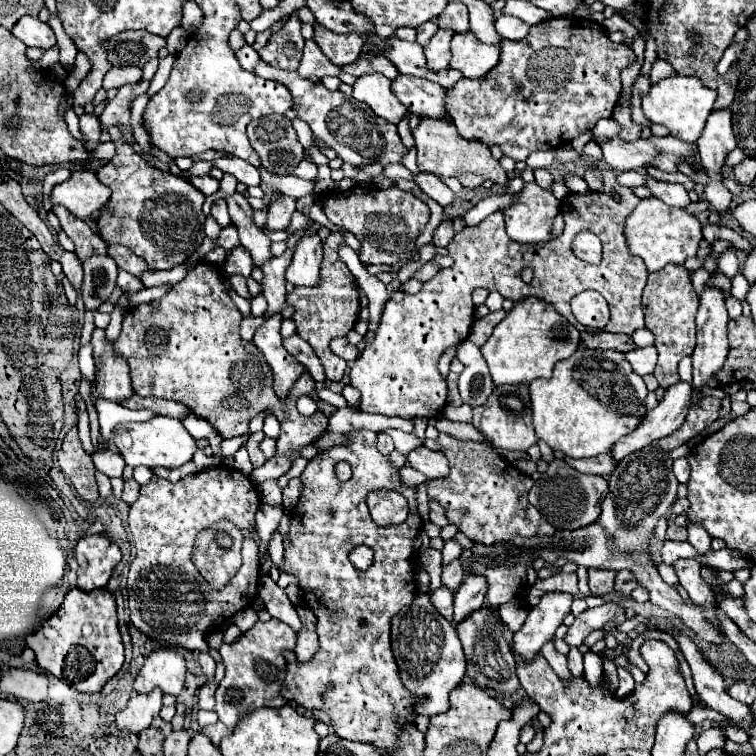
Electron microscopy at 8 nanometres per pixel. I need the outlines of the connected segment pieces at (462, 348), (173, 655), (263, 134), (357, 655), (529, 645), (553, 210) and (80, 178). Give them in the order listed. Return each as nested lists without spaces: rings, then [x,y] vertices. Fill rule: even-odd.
[[[464,340],[462,344],[458,344],[458,360],[464,364],[464,370],[458,378],[458,388],[460,388],[460,396],[464,400],[464,404],[468,406],[482,406],[488,396],[494,390],[490,372],[488,372],[488,364],[480,352],[480,348],[476,344],[472,344],[470,340]]]
[[[160,648],[146,658],[140,674],[134,680],[134,690],[138,694],[148,694],[154,688],[160,688],[164,694],[178,696],[184,686],[184,676],[184,658],[176,650]]]
[[[282,114],[252,120],[248,124],[248,138],[262,166],[276,174],[292,174],[304,158],[304,148],[292,128],[292,120]]]
[[[356,430],[350,432],[350,442],[346,446],[336,446],[326,452],[326,456],[312,458],[302,472],[304,492],[300,496],[298,506],[292,510],[292,526],[290,526],[290,546],[284,550],[284,570],[294,574],[300,580],[300,588],[304,592],[304,602],[310,610],[314,610],[318,618],[318,636],[320,650],[306,664],[288,664],[286,682],[282,686],[282,696],[286,700],[294,700],[296,704],[322,710],[332,718],[336,734],[340,738],[368,742],[378,746],[382,752],[394,750],[396,734],[406,720],[412,720],[412,694],[402,686],[398,678],[398,666],[390,648],[390,618],[406,604],[410,604],[416,596],[414,584],[414,568],[412,568],[412,538],[422,530],[422,520],[416,510],[414,488],[402,486],[398,478],[398,468],[394,468],[388,456],[382,456],[376,448],[376,432]],[[338,460],[346,460],[352,466],[352,478],[348,482],[340,482],[334,474],[334,464]],[[374,490],[396,490],[400,492],[410,506],[408,518],[400,526],[376,526],[370,518],[366,496]],[[366,544],[374,550],[374,562],[368,570],[356,570],[348,554],[354,546]]]
[[[568,592],[542,596],[542,600],[530,608],[524,626],[514,634],[514,650],[530,660],[546,642],[554,640],[556,628],[562,624],[564,616],[570,614],[572,600],[574,596]]]
[[[536,182],[526,184],[514,206],[502,210],[508,238],[520,244],[544,244],[554,238],[552,222],[560,214],[560,200]]]
[[[76,170],[72,176],[56,184],[50,192],[50,204],[68,208],[76,218],[86,220],[98,212],[110,198],[110,188],[98,182],[94,172]]]

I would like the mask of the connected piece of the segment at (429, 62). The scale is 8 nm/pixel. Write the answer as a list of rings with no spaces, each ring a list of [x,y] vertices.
[[[438,30],[430,42],[424,48],[424,56],[426,56],[426,68],[430,72],[440,72],[440,70],[448,70],[448,60],[450,60],[450,40],[452,40],[454,32],[450,30]]]

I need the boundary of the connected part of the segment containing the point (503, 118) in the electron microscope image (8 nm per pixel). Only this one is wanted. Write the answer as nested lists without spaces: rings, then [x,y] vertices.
[[[566,16],[566,18],[550,18],[550,20],[544,20],[544,22],[538,22],[534,26],[530,26],[530,32],[526,38],[522,40],[502,40],[500,46],[500,62],[496,64],[494,70],[490,70],[486,76],[478,78],[478,80],[470,80],[470,78],[462,78],[454,88],[448,90],[448,100],[446,100],[446,110],[448,114],[452,116],[452,122],[456,124],[458,132],[466,138],[466,140],[478,140],[486,146],[500,146],[504,156],[510,156],[512,160],[526,160],[532,152],[536,150],[550,150],[550,148],[558,148],[558,146],[564,146],[564,144],[570,144],[576,136],[584,134],[584,132],[590,132],[596,122],[600,118],[610,118],[612,112],[614,112],[614,106],[620,98],[620,92],[622,92],[622,84],[620,84],[620,72],[624,68],[628,68],[630,64],[636,62],[636,54],[632,52],[630,46],[626,44],[614,44],[604,26],[594,22],[594,20],[586,20],[586,18],[576,18],[576,16]]]

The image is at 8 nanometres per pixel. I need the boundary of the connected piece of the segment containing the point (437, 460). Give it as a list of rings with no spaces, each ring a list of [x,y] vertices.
[[[420,446],[408,454],[408,462],[414,470],[422,472],[426,478],[442,478],[448,472],[448,460],[440,452],[432,452]]]

